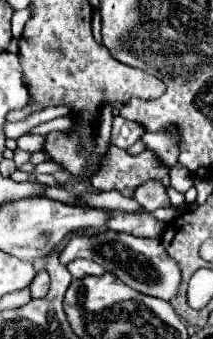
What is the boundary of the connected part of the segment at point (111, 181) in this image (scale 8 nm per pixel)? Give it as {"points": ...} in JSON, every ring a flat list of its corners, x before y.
{"points":[[111,149,107,165,91,181,97,191,119,191,125,197,133,197,135,189,145,181,161,181,169,185,169,169,151,153,143,151,141,155,129,155,121,149]]}

